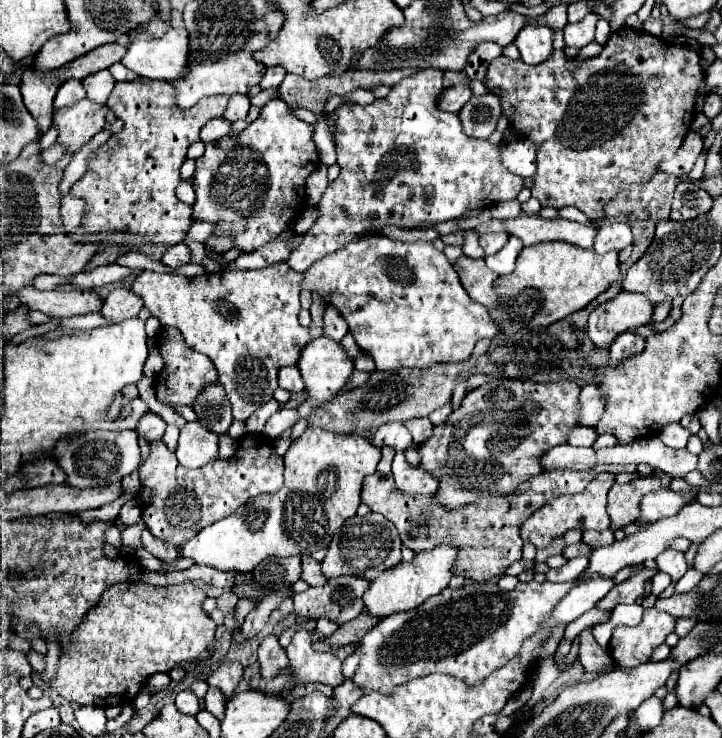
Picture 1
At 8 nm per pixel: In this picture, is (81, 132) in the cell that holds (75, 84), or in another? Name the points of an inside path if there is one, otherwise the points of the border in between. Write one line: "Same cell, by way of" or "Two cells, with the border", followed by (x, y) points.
Two cells, with the border (54, 110), (59, 110), (63, 107), (71, 106), (72, 104), (77, 103), (77, 101), (84, 99), (86, 96)

